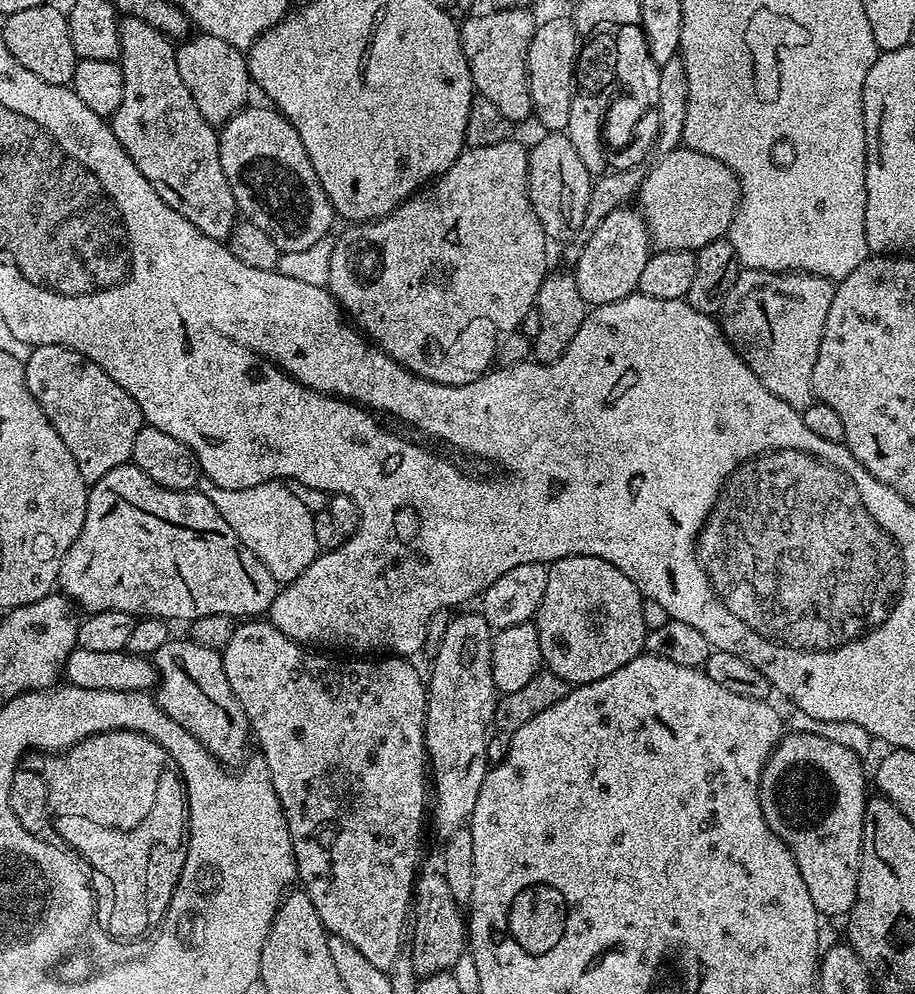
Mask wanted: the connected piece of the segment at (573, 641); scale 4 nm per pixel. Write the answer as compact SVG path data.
M567 556L551 561L546 578L546 594L542 594L534 623L538 630L538 644L542 646L543 667L558 674L570 686L589 684L606 674L614 674L626 662L644 652L646 629L642 618L645 597L622 570L597 556Z

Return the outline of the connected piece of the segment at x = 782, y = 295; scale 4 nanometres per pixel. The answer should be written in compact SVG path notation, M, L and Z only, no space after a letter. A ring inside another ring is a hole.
M744 268L740 273L740 277L734 282L734 286L730 286L730 294L726 294L726 302L720 307L718 323L721 332L728 340L728 345L742 358L742 362L746 362L746 366L750 366L750 370L754 370L758 382L762 382L762 386L766 386L766 390L770 390L770 394L782 398L782 402L786 402L786 406L790 406L795 412L803 413L804 409L814 403L812 395L814 362L818 362L818 346L822 346L822 330L826 330L826 314L830 314L830 302L834 298L835 293L836 284L821 276L785 274L783 272L767 272L766 270Z

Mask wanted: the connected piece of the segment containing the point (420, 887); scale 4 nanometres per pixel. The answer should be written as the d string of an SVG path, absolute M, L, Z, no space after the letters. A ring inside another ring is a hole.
M421 871L414 885L414 919L410 924L410 944L412 940L412 965L417 977L432 976L452 968L466 952L466 916L462 906L454 902L450 886L446 886L443 871Z

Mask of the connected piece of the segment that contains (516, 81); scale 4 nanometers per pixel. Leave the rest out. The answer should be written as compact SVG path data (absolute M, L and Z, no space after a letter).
M528 8L498 10L494 14L469 16L459 25L460 45L472 75L473 89L490 98L490 102L494 102L494 106L513 122L533 115L527 63L538 20L530 13Z

